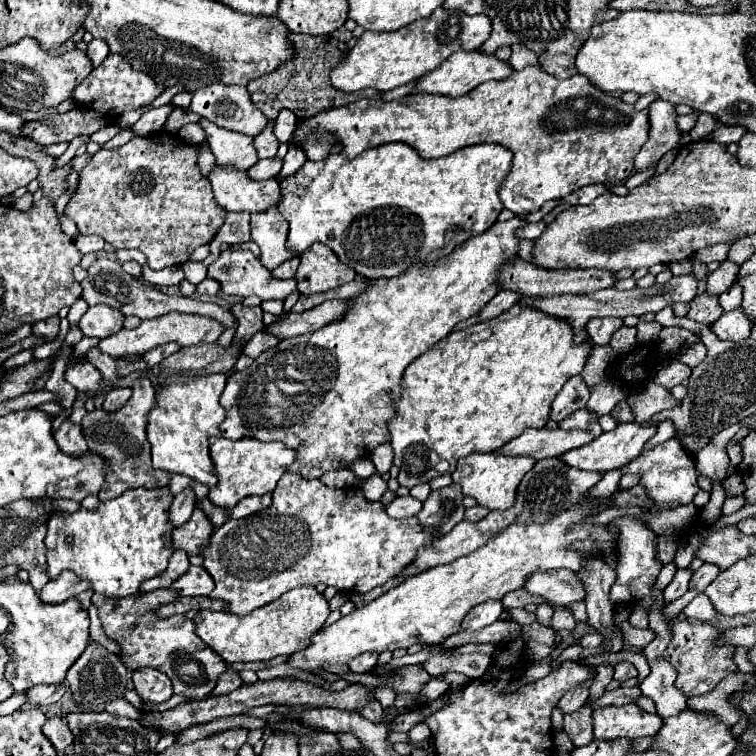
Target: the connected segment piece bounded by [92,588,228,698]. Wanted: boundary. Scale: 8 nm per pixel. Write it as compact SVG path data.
M160 588L148 594L134 594L128 598L104 598L100 594L94 594L92 604L98 608L98 616L108 638L120 644L120 658L130 672L146 666L156 668L172 680L174 694L184 694L186 698L204 698L214 690L218 676L228 670L228 666L220 656L208 650L204 642L200 642L200 638L194 634L192 620L188 620L186 616L158 618L152 612L158 606L168 604L176 598L176 592Z

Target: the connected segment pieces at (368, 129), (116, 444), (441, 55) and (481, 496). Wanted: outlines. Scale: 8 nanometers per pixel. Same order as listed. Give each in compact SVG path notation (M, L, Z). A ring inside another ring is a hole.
M526 66L520 72L512 72L506 80L484 82L460 98L410 94L394 102L378 102L368 98L356 100L348 106L334 108L310 120L298 122L290 142L300 144L306 150L308 160L328 158L334 142L342 144L342 152L348 154L348 158L388 142L410 144L422 158L440 158L478 142L494 142L514 152L508 178L500 184L500 200L508 210L522 216L540 210L540 206L548 200L564 198L566 194L588 184L620 184L634 172L634 156L648 140L648 132L648 110L634 110L634 106L592 86L586 76L576 74L572 78L558 80L544 72L540 66ZM562 112L572 112L576 116L574 128L566 128L564 122L552 122L552 116Z
M140 378L132 384L132 396L126 402L124 408L112 414L104 414L104 410L94 410L88 412L80 426L82 434L88 442L88 452L98 454L104 458L104 464L108 466L104 486L98 492L100 500L110 500L120 496L124 490L132 488L164 488L170 484L170 474L164 470L154 470L150 462L150 450L148 450L148 440L146 440L146 414L154 406L154 386L148 378Z
M438 8L432 12L432 16L420 18L396 32L366 30L358 38L356 46L348 52L346 60L330 70L330 82L336 90L342 92L358 92L364 88L376 88L386 92L432 72L450 54L458 50L466 50L466 52L478 50L488 40L490 30L492 30L492 22L490 18L484 18L484 14L468 16L464 12L444 10L444 8Z
M472 452L458 462L458 468L452 474L452 478L456 484L460 484L462 492L466 496L476 498L480 506L490 508L490 510L508 510L512 502L516 500L516 488L520 480L524 478L528 470L532 470L534 464L536 460L528 456L504 456L498 452L490 452L490 454Z

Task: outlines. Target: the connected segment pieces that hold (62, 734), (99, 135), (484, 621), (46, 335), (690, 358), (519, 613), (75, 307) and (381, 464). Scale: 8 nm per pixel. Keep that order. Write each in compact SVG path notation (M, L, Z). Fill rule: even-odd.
M60 716L48 718L46 724L42 726L42 732L46 734L46 738L52 742L52 746L58 752L64 750L66 746L70 746L74 742L72 730L68 730L68 722L64 722L64 718L60 718Z
M117 124L105 126L93 133L90 136L90 140L96 142L99 145L103 145L104 143L112 139L116 134L118 134L120 130L122 130L122 128Z
M488 600L488 602L484 602L482 606L474 606L474 608L468 612L468 616L464 618L462 626L464 626L466 630L468 630L468 628L470 628L470 630L480 630L480 628L496 622L496 618L500 618L500 614L502 614L502 602L498 602L498 600Z
M52 316L46 320L40 320L32 326L32 336L42 338L44 342L52 342L58 338L60 332L60 316Z
M696 342L696 344L692 344L692 346L686 346L686 348L680 352L678 360L684 362L686 366L690 366L690 368L696 368L696 366L704 360L704 356L706 356L704 344L702 344L702 342Z
M524 608L509 609L509 617L521 626L530 625L536 621L535 614L526 611Z
M78 298L72 306L70 306L70 312L68 312L68 322L70 322L70 326L76 326L78 324L78 320L82 318L82 314L88 310L88 304L82 300L82 298Z
M390 444L378 446L378 448L370 454L370 460L374 462L374 466L376 466L376 470L378 470L380 474L386 474L386 472L390 470L392 458L394 458L394 454L392 454L392 446L390 446Z

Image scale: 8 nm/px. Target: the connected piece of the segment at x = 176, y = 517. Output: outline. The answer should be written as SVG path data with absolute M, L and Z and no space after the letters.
M186 488L180 494L176 494L174 496L174 502L170 506L170 520L172 520L172 524L174 526L182 526L190 518L190 514L192 514L194 508L196 508L194 490Z

